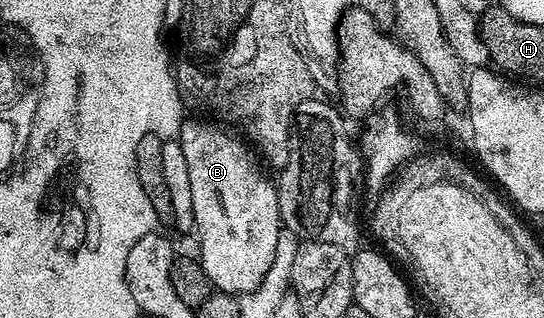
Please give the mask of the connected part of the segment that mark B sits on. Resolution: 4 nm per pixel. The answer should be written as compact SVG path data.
M186 118L179 136L183 158L187 161L187 174L191 176L193 225L197 243L201 246L199 261L216 290L240 297L259 286L263 277L267 277L267 269L271 269L271 260L275 258L275 245L279 245L279 233L283 229L277 189L274 180L265 176L266 168L244 138L238 137L220 122L205 119Z

